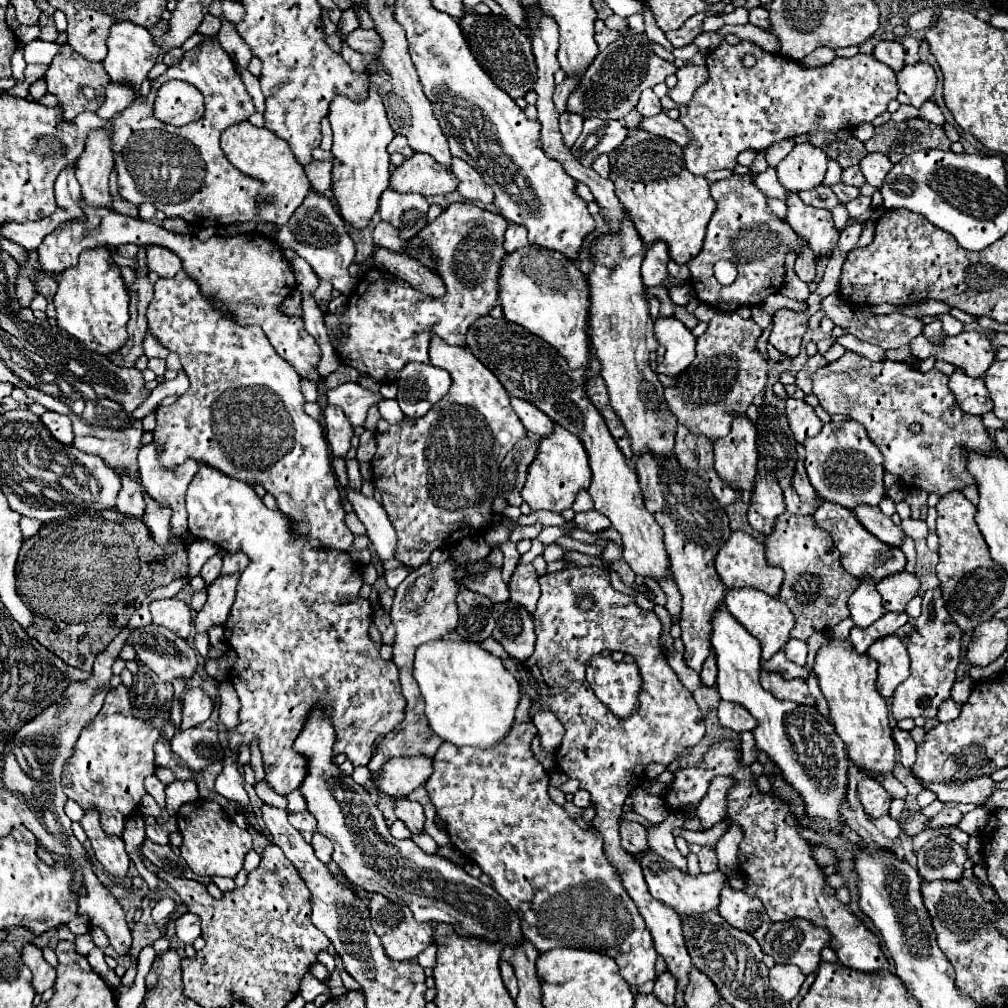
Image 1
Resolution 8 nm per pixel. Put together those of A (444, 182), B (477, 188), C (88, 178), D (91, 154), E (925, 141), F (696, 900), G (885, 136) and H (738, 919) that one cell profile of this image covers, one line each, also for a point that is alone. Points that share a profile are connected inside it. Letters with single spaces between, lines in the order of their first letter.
A
B
C D
E G
F
H

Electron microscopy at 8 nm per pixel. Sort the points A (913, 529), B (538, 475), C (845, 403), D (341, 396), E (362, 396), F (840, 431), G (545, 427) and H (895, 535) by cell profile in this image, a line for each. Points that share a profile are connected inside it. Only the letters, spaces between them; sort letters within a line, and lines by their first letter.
A
B
C
D E
F
G
H

